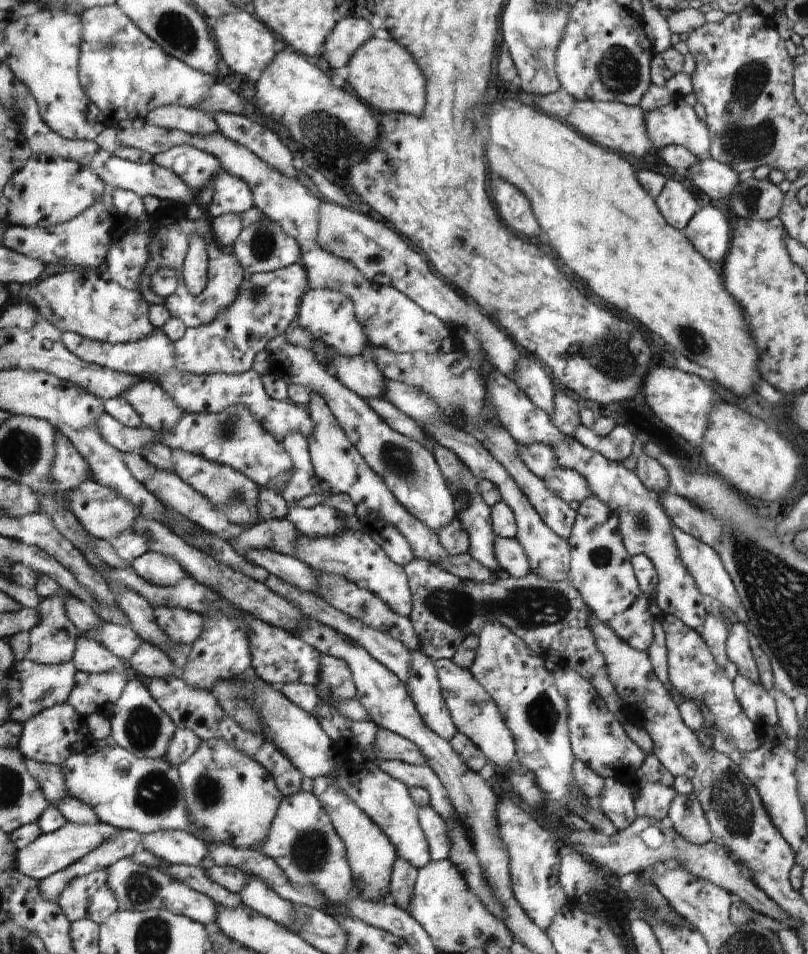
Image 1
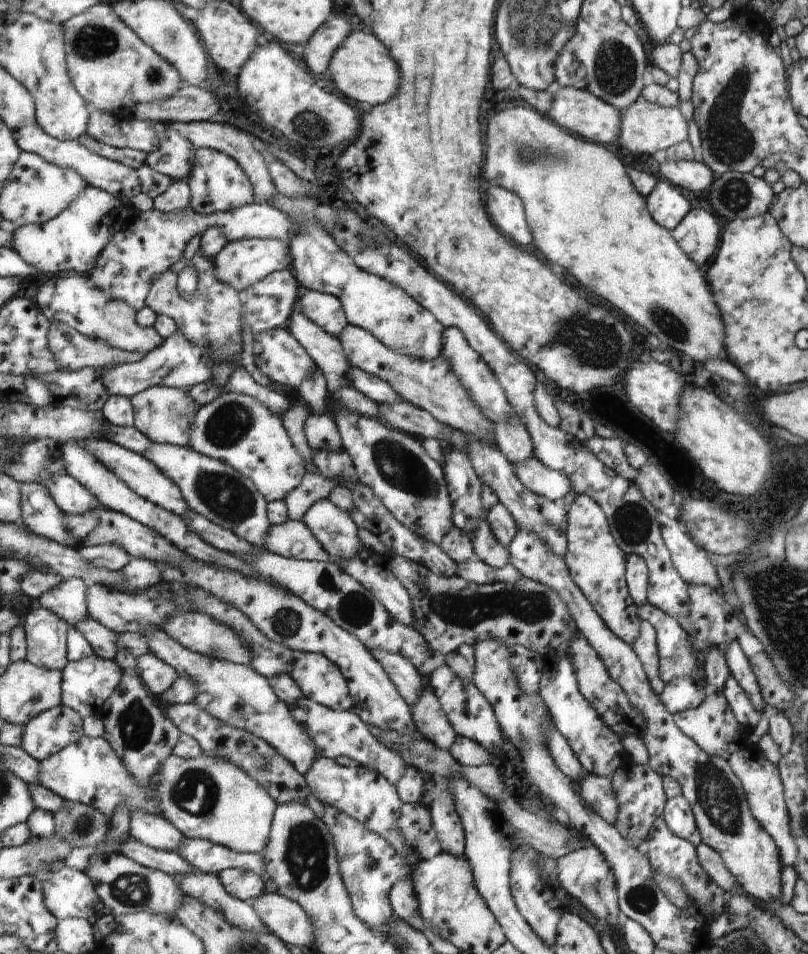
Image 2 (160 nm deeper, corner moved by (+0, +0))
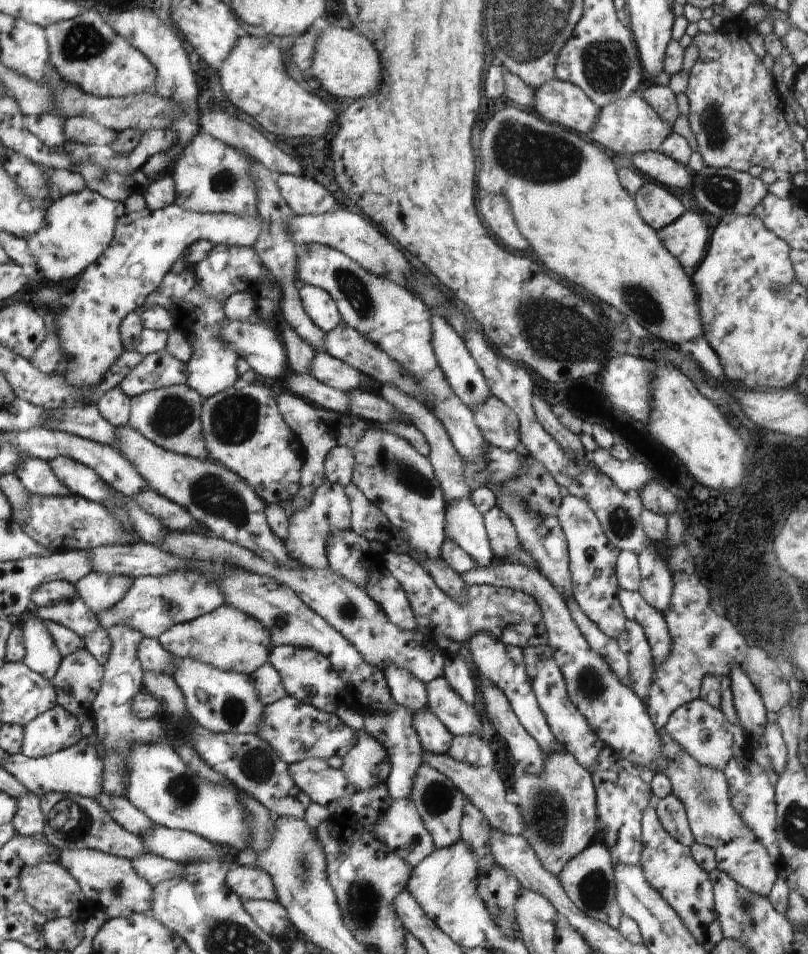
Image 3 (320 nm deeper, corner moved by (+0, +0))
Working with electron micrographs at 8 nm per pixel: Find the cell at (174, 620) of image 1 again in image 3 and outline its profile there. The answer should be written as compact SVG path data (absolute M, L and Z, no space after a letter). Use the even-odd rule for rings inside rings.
M226 603L194 621L172 626L157 639L162 648L174 657L188 657L221 671L243 675L251 675L262 665L268 664L271 650L274 648L270 632L259 619L252 618L251 615Z

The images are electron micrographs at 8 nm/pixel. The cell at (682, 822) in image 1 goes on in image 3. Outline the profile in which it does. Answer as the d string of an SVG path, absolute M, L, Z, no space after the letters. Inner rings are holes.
M674 793L660 799L656 806L656 812L660 824L672 838L687 847L691 847L695 843L687 821L686 809L682 801Z

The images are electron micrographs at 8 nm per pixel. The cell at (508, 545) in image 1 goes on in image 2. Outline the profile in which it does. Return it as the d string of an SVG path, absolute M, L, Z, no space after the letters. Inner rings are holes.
M484 519L476 530L469 534L475 558L482 560L492 568L504 568L510 562L510 550L508 546L502 546L489 529L488 522Z

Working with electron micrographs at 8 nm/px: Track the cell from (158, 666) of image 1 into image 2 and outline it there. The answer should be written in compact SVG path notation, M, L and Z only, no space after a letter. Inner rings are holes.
M152 652L136 658L136 670L140 679L154 697L167 693L178 680L178 672L174 667L163 662Z

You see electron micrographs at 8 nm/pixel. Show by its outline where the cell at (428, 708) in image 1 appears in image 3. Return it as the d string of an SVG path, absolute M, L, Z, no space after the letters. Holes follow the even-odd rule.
M430 709L413 714L413 727L424 751L435 755L449 754L454 735Z

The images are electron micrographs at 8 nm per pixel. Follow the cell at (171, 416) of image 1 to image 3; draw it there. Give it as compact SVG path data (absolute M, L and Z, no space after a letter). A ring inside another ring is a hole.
M186 384L170 385L139 394L131 399L131 414L127 422L134 430L140 431L150 442L189 457L208 460L210 451L203 438L202 406L204 399Z

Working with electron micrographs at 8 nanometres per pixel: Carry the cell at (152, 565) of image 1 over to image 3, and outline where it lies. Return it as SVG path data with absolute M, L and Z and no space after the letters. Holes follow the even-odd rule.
M90 572L75 582L81 601L96 615L109 611L123 600L134 580L124 575Z

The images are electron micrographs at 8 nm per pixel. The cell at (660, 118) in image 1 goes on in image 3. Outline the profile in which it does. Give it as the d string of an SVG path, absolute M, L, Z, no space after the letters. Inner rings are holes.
M632 91L627 97L615 100L603 108L599 108L597 119L590 134L585 137L606 150L612 150L616 154L633 154L658 151L662 141L672 134L672 124L664 122L654 109L640 96L640 93Z

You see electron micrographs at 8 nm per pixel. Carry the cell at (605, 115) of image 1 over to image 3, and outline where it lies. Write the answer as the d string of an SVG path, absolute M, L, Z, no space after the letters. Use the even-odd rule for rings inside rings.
M554 77L534 90L535 109L542 119L549 123L562 125L571 131L575 131L580 136L590 134L595 125L599 109L579 86Z

